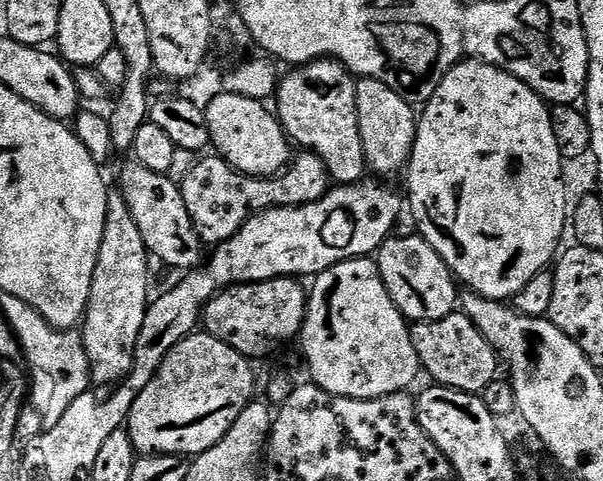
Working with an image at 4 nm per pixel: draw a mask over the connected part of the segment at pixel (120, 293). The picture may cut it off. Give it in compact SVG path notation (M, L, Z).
M119 191L107 192L104 239L100 239L100 255L96 255L96 271L92 271L86 316L80 325L82 346L90 364L88 377L98 381L94 383L118 383L130 373L136 339L140 339L146 307L152 300L150 263L144 238L124 195Z

